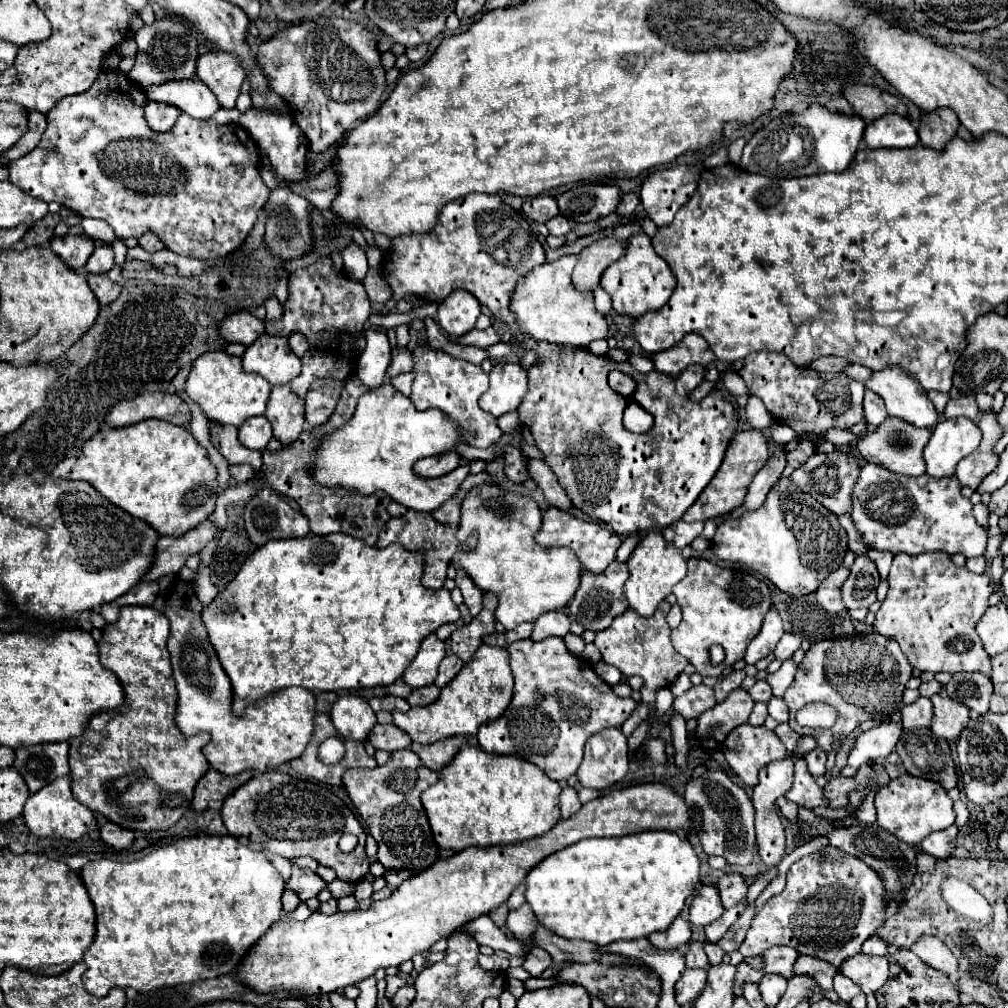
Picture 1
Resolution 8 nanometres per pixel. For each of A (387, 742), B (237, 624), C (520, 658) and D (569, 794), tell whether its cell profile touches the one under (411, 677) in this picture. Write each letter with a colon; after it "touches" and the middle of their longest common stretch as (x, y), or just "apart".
A: apart
B: touches (416, 653)
C: apart
D: apart

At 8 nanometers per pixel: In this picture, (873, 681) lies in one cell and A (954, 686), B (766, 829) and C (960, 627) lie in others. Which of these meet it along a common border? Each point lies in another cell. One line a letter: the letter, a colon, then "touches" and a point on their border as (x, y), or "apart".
A: apart
B: touches (794, 729)
C: touches (898, 646)

